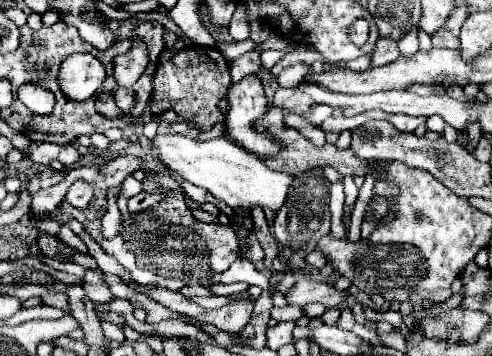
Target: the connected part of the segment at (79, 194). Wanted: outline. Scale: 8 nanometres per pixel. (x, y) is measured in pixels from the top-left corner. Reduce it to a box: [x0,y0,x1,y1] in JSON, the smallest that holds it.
[65,180,93,210]

